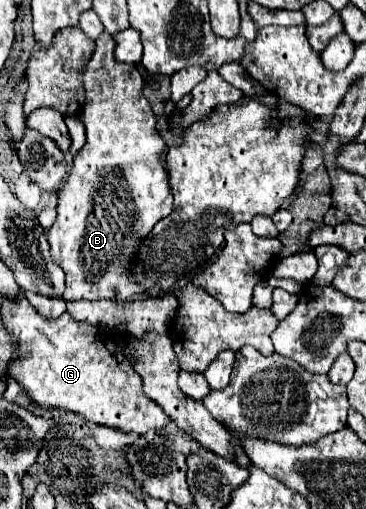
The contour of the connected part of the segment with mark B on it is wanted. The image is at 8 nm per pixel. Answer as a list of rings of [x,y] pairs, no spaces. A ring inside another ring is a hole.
[[[104,33],[96,41],[94,57],[86,63],[82,79],[86,89],[82,111],[86,145],[76,153],[72,169],[58,191],[58,217],[48,231],[48,241],[52,257],[66,273],[64,301],[110,299],[116,303],[128,303],[144,293],[130,271],[136,261],[136,253],[154,225],[174,211],[168,173],[160,163],[164,141],[156,131],[156,115],[148,99],[142,95],[142,77],[134,65],[114,61],[114,39],[110,33]]]

